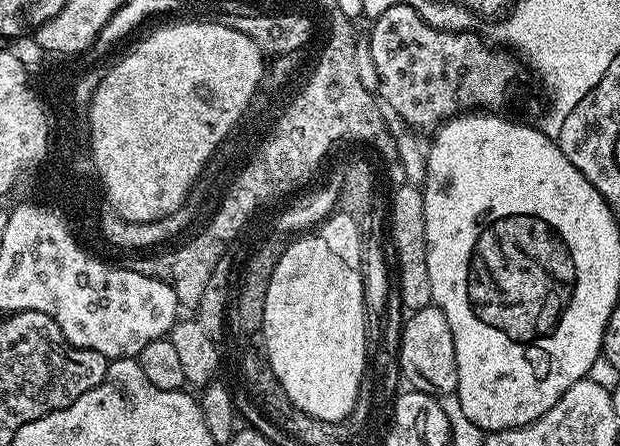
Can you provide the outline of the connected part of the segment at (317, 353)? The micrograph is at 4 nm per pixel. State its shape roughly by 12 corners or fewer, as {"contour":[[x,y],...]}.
{"contour":[[294,238],[267,292],[269,360],[328,419],[351,409],[367,308]]}

